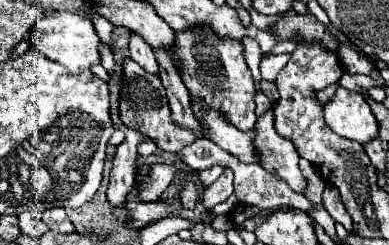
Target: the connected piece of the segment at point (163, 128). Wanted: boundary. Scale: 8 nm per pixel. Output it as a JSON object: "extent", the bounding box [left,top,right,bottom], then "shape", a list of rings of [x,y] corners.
{"extent":[119,59,195,153],"shape":[[[125,59],[125,63],[123,63],[123,85],[121,85],[119,107],[121,107],[121,119],[127,127],[143,131],[149,139],[153,139],[159,145],[159,149],[163,149],[167,153],[177,153],[181,147],[195,141],[195,133],[191,129],[185,129],[185,127],[179,127],[177,123],[173,123],[165,87],[161,85],[159,77],[147,73],[133,59]]]}

